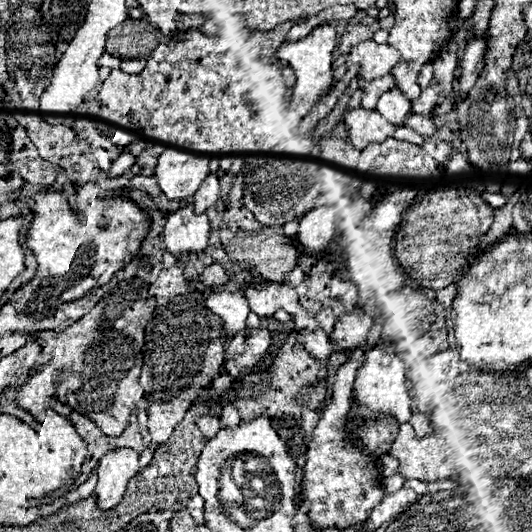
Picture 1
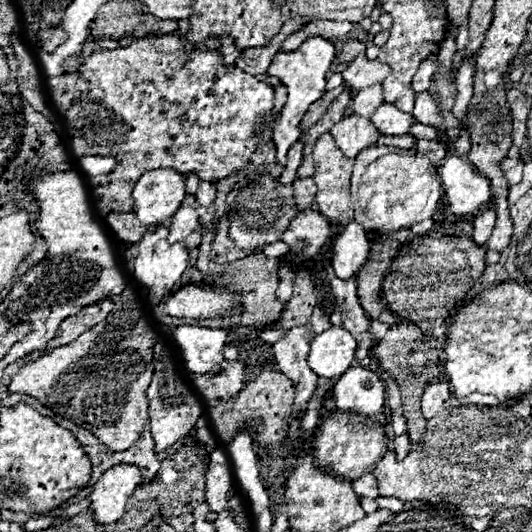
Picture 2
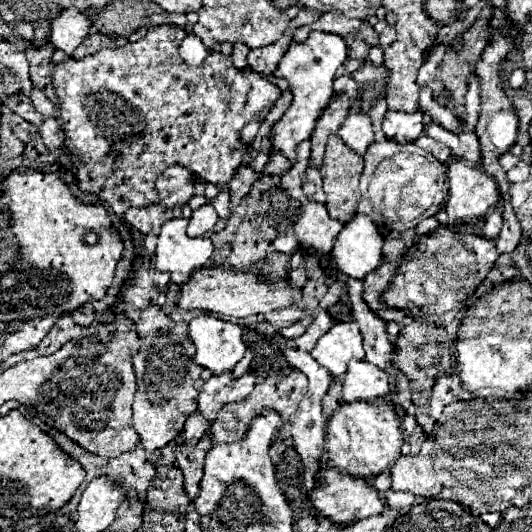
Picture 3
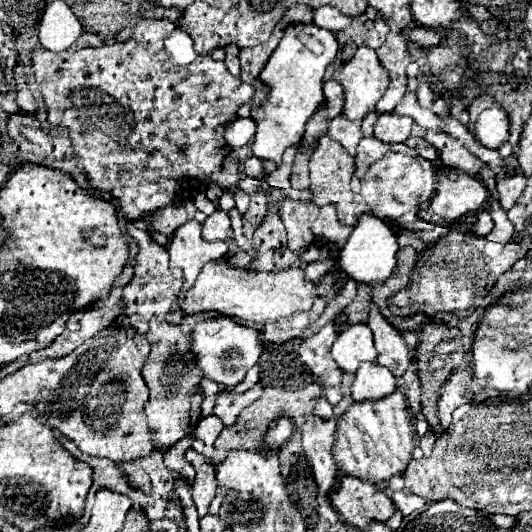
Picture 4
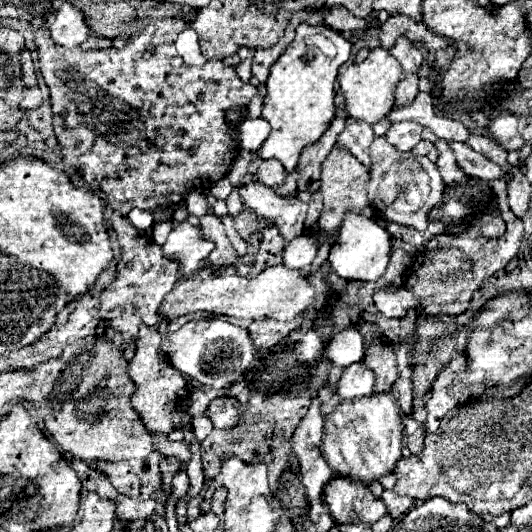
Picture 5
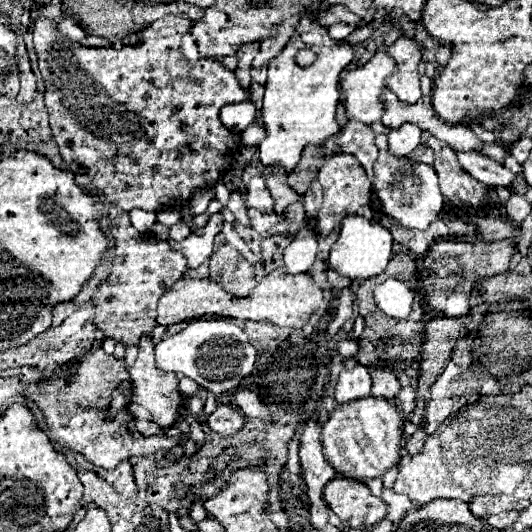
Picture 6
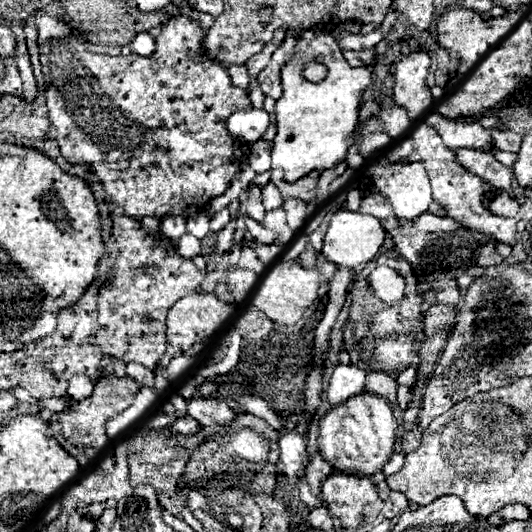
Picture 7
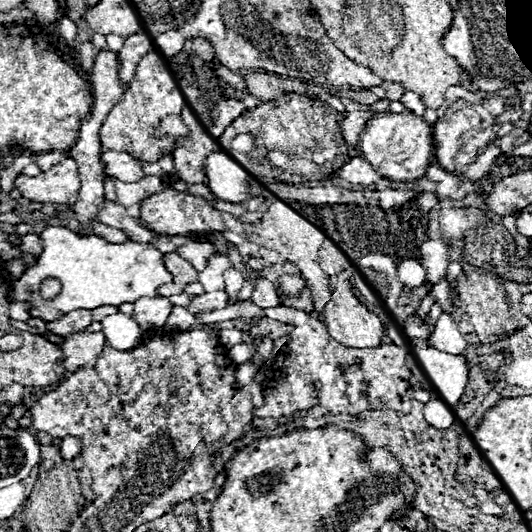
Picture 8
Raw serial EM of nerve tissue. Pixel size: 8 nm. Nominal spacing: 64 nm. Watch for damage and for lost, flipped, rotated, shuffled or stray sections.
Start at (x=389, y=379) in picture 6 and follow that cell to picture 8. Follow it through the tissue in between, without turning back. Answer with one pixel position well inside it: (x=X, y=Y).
(x=350, y=127)

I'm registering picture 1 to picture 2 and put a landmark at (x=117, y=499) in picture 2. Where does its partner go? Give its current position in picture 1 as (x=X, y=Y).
(x=115, y=490)

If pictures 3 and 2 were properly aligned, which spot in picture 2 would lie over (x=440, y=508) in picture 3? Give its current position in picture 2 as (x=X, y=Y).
(x=428, y=513)

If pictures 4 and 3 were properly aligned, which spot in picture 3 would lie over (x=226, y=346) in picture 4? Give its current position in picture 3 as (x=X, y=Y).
(x=215, y=344)

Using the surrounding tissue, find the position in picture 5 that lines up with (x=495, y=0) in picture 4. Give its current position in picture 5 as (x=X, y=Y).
(x=506, y=2)

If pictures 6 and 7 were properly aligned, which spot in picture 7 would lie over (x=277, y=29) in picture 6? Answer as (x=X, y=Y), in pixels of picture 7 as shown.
(x=288, y=40)

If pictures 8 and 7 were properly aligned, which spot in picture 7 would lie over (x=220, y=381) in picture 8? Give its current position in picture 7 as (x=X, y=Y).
(x=175, y=201)

